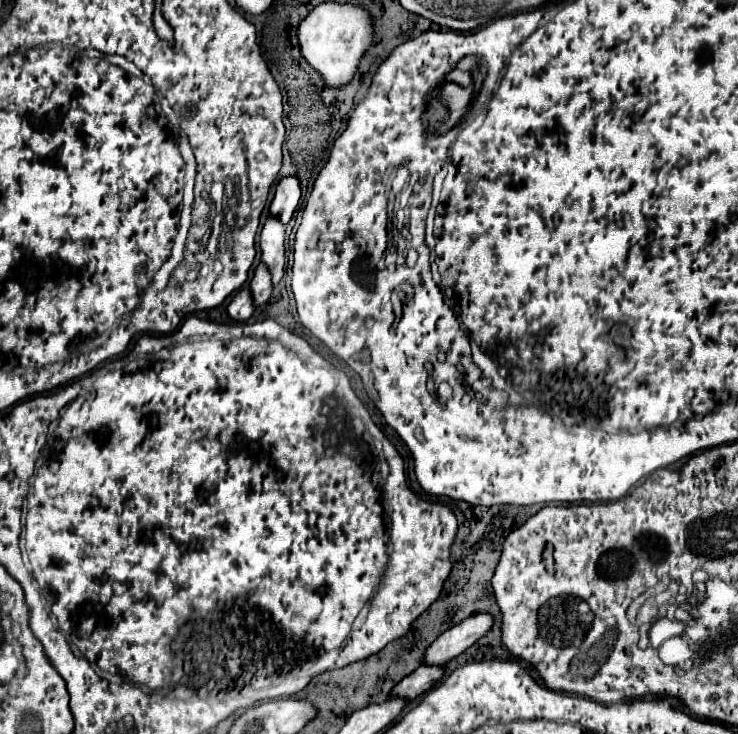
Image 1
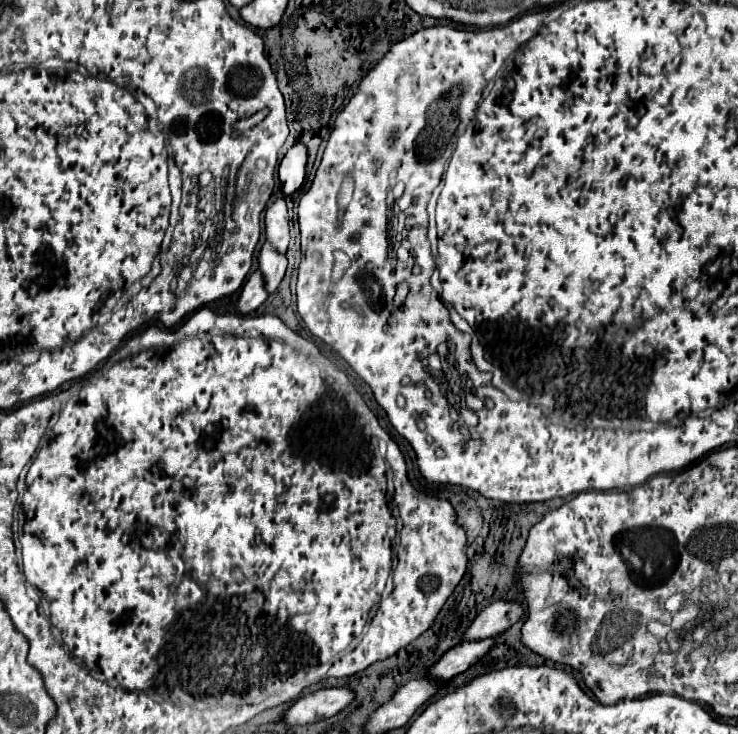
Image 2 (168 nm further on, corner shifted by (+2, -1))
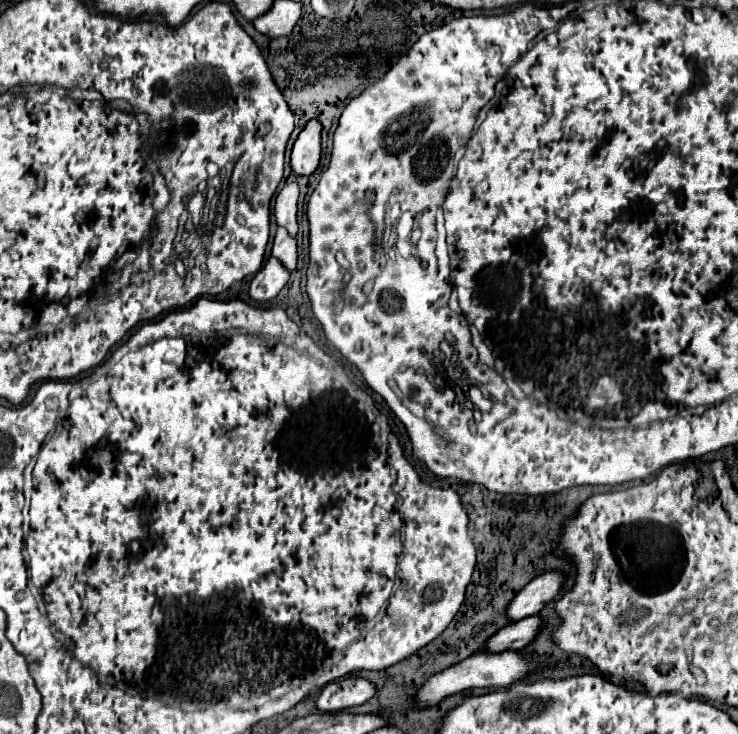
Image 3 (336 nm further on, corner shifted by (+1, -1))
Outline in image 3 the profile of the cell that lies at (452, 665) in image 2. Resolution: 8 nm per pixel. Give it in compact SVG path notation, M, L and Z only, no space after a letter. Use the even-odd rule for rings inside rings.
M536 615L520 619L520 621L512 621L506 627L502 627L500 631L496 631L484 645L484 653L504 653L504 651L518 651L522 647L526 647L536 631L540 627L540 619Z

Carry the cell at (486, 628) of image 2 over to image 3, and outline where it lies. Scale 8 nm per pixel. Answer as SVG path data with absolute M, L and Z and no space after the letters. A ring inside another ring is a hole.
M544 573L530 581L506 607L506 617L510 621L520 621L528 615L536 615L546 603L550 603L562 585L564 577L560 573Z

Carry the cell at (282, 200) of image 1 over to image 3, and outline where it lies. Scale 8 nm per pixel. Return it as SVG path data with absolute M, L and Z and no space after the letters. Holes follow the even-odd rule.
M312 119L298 135L292 153L290 153L290 167L298 177L308 177L316 171L320 161L320 131L322 125Z

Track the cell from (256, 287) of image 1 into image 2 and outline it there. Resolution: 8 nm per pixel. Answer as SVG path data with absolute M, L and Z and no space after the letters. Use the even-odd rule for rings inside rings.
M265 241L265 245L261 247L261 253L259 253L259 271L265 277L267 291L273 293L279 287L279 283L285 277L285 271L287 271L285 253L279 253L271 243Z

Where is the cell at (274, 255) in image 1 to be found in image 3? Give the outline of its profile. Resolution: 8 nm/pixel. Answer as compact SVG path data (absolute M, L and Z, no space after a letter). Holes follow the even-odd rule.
M286 183L282 187L282 191L276 195L276 203L274 203L276 225L284 227L284 229L288 229L288 233L296 235L296 231L298 231L296 211L298 211L298 185Z

